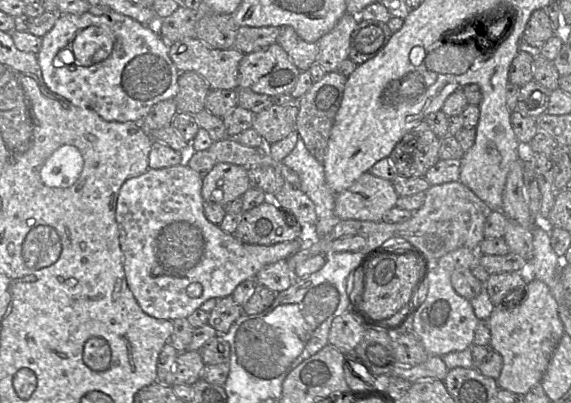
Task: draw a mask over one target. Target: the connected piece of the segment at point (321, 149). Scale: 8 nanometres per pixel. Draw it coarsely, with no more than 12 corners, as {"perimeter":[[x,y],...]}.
{"perimeter":[[326,72],[296,101],[296,132],[322,164],[347,77]]}

